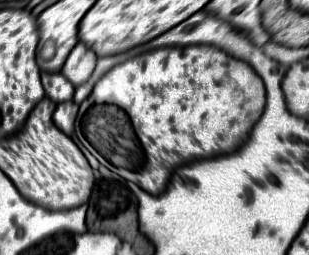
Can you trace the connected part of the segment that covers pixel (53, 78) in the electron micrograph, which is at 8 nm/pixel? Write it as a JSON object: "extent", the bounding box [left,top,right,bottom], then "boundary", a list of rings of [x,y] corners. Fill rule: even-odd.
{"extent":[41,73,75,103],"boundary":[[[41,73],[41,81],[43,81],[43,89],[45,89],[45,93],[51,101],[61,103],[61,101],[71,101],[73,99],[75,87],[61,73]]]}

